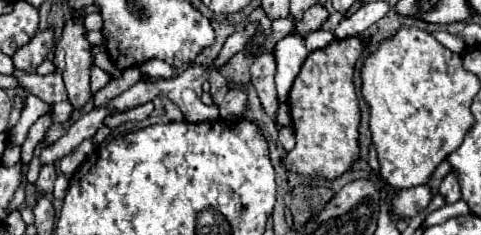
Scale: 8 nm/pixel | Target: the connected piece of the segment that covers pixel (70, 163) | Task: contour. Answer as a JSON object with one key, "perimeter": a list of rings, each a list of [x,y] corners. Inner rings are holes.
{"perimeter":[[[92,141],[80,143],[70,155],[66,155],[66,157],[60,161],[60,173],[70,179],[72,173],[82,165],[82,161],[84,161],[92,151],[94,151],[94,143],[92,143]]]}

